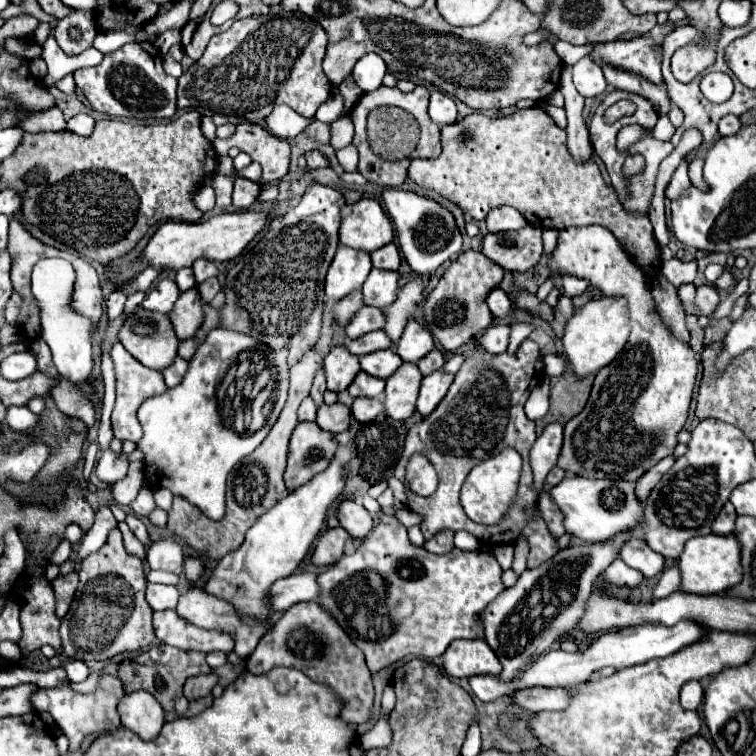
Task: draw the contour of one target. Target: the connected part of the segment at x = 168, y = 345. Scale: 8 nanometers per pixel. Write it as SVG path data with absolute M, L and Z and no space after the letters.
M136 308L136 312L130 314L126 318L126 322L122 324L118 338L124 344L124 348L138 362L142 362L144 366L154 368L154 370L168 368L174 362L174 358L178 356L178 344L180 344L180 340L176 338L172 322L170 322L170 318L166 314L156 314L156 312L144 310L144 308Z

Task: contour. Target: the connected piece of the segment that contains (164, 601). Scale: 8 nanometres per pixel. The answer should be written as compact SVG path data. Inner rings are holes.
M148 584L146 590L146 600L152 606L152 610L168 610L176 608L180 598L180 592L176 586L166 586L166 584Z

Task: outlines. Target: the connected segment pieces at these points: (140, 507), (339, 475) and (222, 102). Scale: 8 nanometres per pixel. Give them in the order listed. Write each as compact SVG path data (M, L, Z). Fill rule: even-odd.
M216 328L198 346L196 354L190 360L184 380L160 396L148 398L140 406L138 412L140 412L140 424L142 424L144 436L136 444L136 450L140 450L144 454L144 464L148 468L152 468L156 474L154 472L150 474L148 486L142 488L138 492L136 500L130 504L130 508L138 516L148 516L156 508L154 498L152 498L154 490L164 486L164 488L170 488L174 492L174 496L188 500L192 506L196 506L208 518L212 518L212 520L224 518L228 472L236 466L236 462L240 462L244 456L252 454L260 446L260 442L268 436L270 428L274 426L274 422L287 400L290 369L287 363L289 345L290 342L277 356L269 354L266 346L262 346L254 338L246 338L246 334L236 334L232 330ZM256 349L267 353L265 356L269 356L270 363L276 367L278 373L276 404L274 404L274 410L272 410L268 422L264 424L264 428L260 428L252 436L240 436L234 430L222 426L220 412L216 410L216 388L218 388L220 380L226 376L228 368L238 360L238 356L242 352L254 352Z
M336 460L328 466L328 470L320 472L308 484L290 492L288 498L280 500L274 508L262 514L254 526L248 530L244 544L228 552L218 566L208 576L204 590L230 602L244 616L252 616L256 620L264 620L270 616L270 586L278 578L290 576L298 564L304 560L312 542L320 534L320 528L326 520L328 506L340 496L344 488L344 470Z
M280 12L266 16L248 16L236 20L226 32L214 34L204 50L202 58L192 64L188 72L178 78L178 108L200 108L206 106L218 114L238 116L252 124L260 124L274 106L286 104L306 118L314 118L318 106L330 96L332 84L322 70L322 58L326 52L326 32L324 28L300 14L300 12Z

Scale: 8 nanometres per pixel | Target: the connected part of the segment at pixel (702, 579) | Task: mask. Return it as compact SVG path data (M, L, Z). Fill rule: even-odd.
M708 534L708 536L690 538L684 546L684 552L676 560L676 566L678 566L680 578L682 578L678 590L686 592L686 594L700 594L700 596L720 594L722 590L726 590L742 580L740 546L738 546L734 534L730 534L730 536Z

